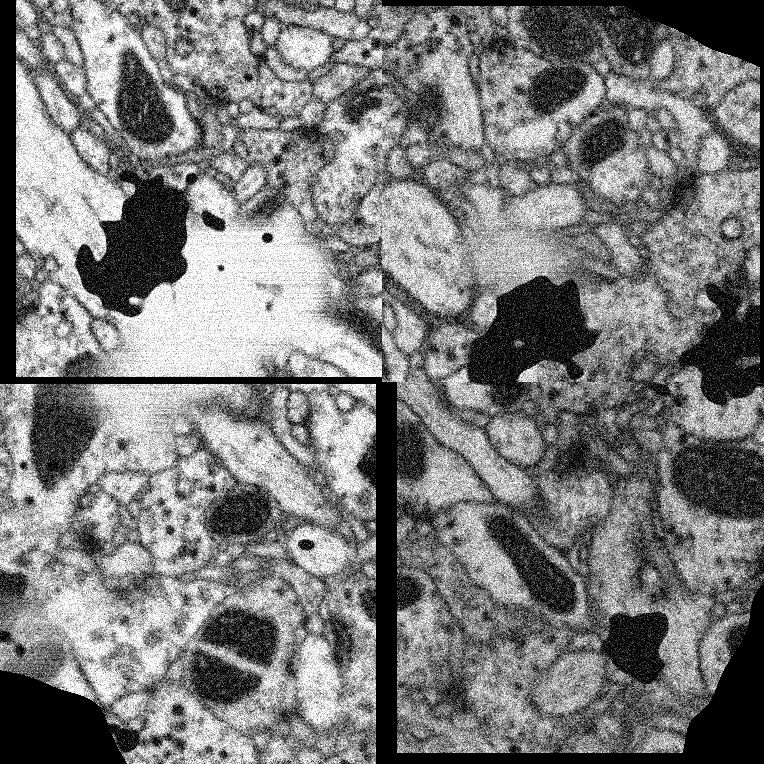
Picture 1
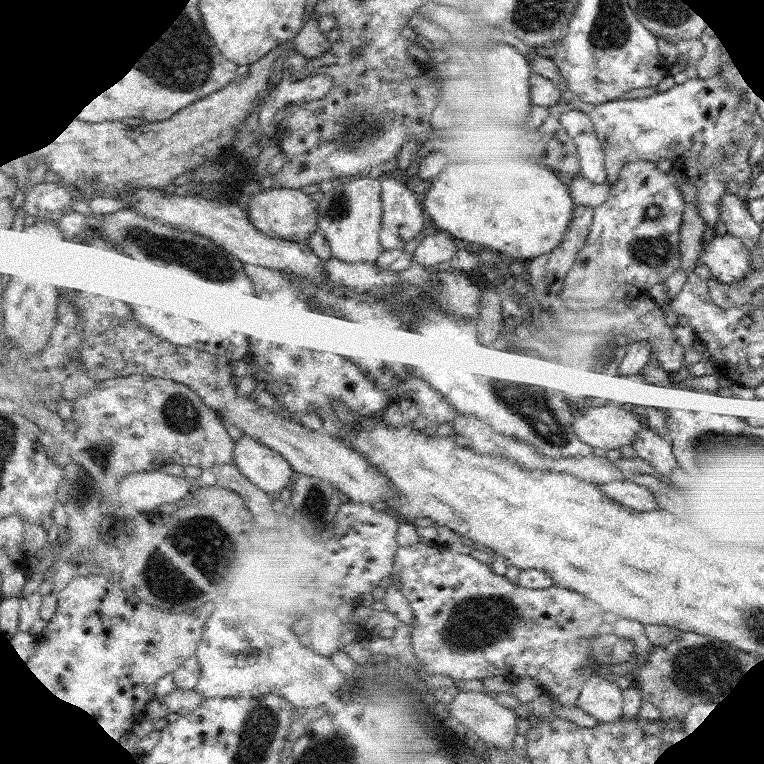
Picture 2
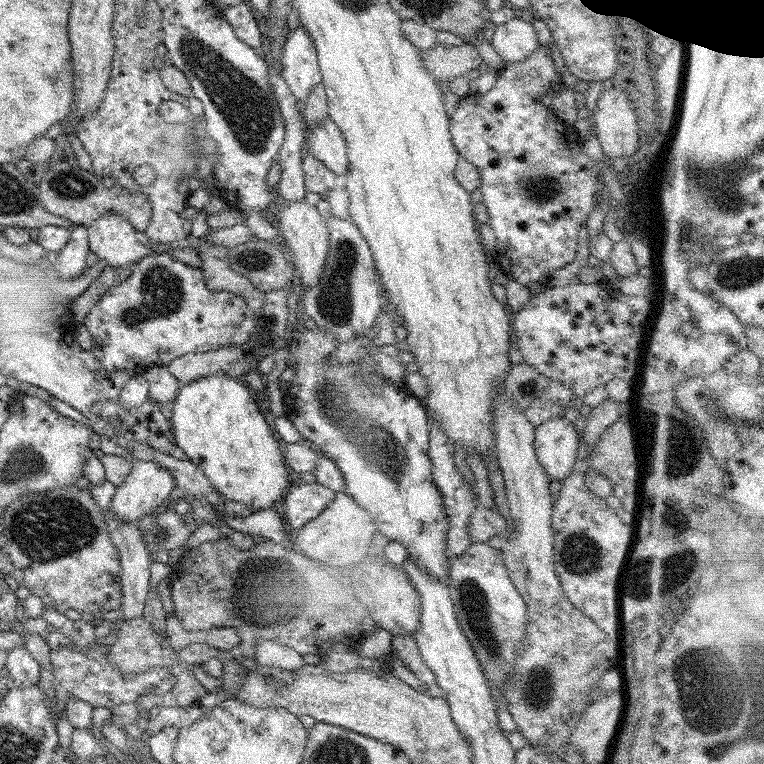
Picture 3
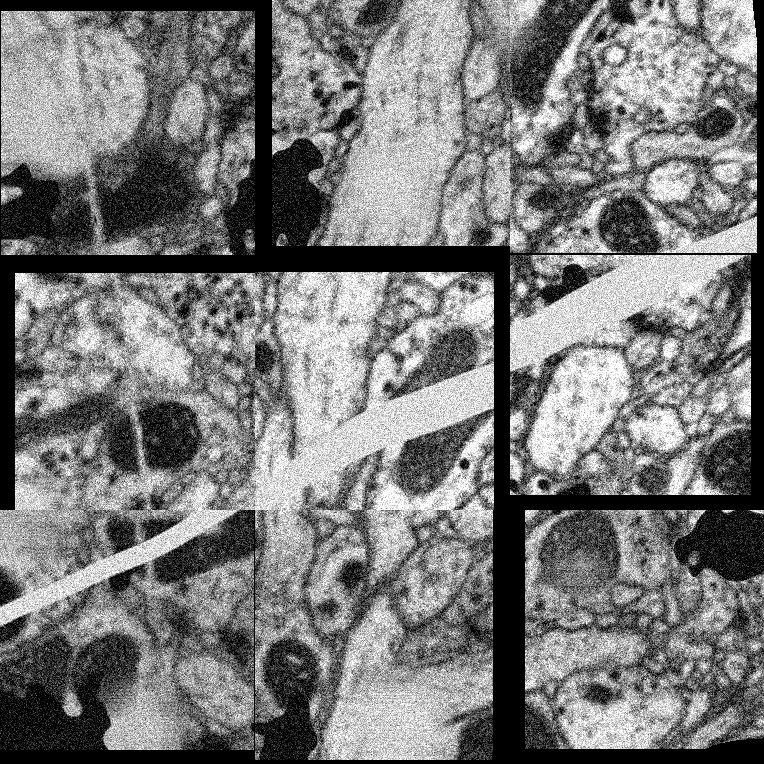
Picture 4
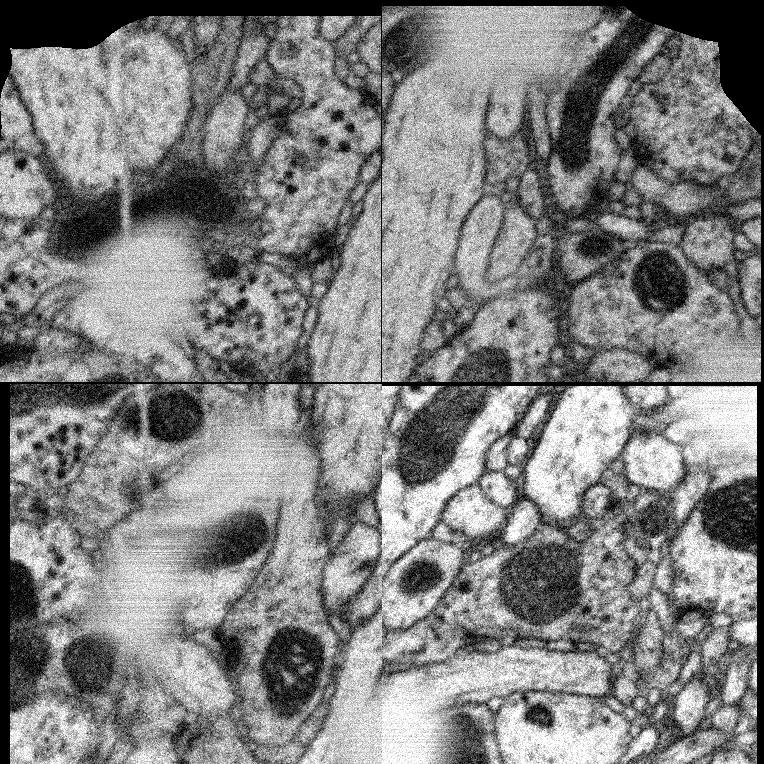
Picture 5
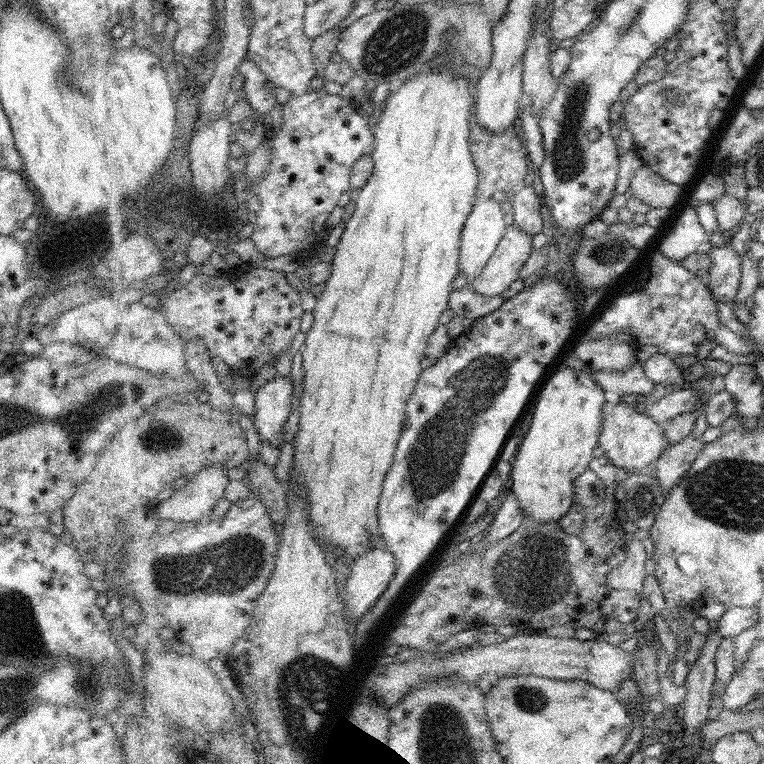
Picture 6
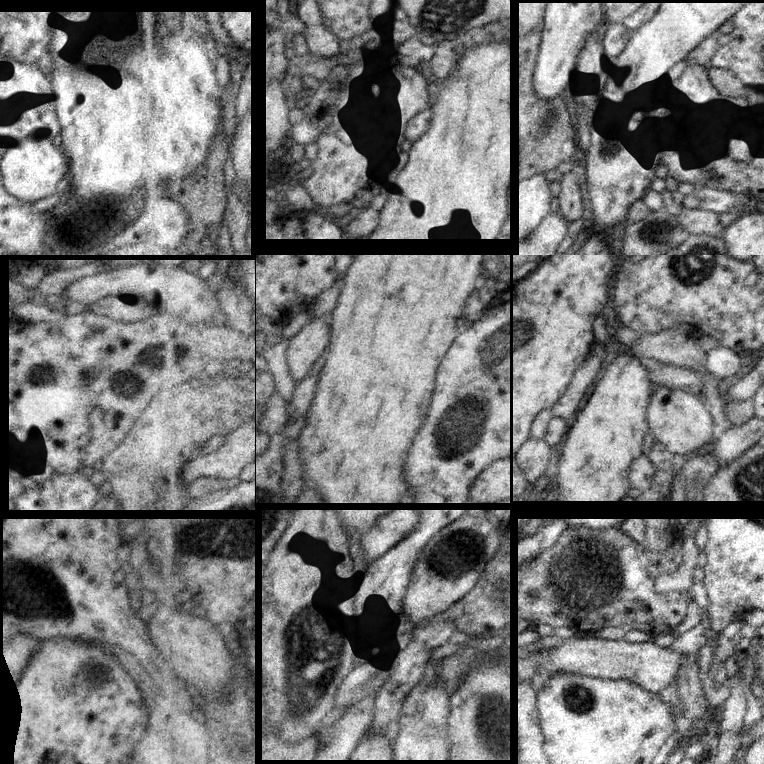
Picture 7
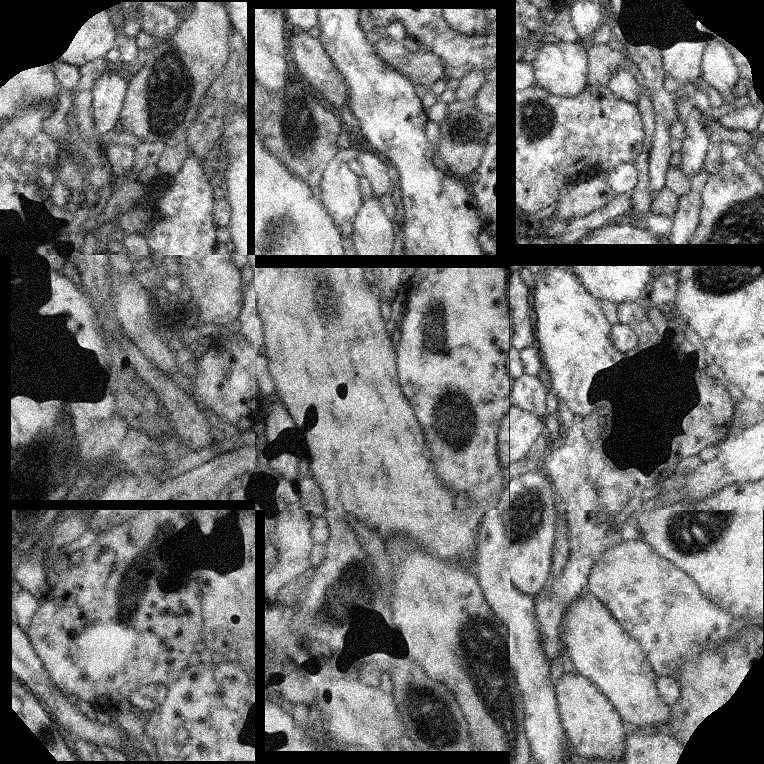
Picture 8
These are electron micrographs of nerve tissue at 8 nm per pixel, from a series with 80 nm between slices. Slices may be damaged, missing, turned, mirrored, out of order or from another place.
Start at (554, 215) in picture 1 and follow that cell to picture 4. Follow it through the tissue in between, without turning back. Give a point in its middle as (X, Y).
(658, 429)

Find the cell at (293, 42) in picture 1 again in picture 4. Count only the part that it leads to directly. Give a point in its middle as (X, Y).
(670, 183)

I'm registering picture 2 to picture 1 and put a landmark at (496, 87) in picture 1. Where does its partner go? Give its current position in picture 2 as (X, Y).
(626, 78)

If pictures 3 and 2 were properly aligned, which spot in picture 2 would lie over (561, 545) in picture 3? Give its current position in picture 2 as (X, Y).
(197, 407)

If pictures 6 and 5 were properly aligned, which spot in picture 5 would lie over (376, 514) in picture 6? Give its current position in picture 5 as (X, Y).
(376, 496)

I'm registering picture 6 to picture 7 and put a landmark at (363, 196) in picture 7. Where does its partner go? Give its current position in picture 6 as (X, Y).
(314, 246)

